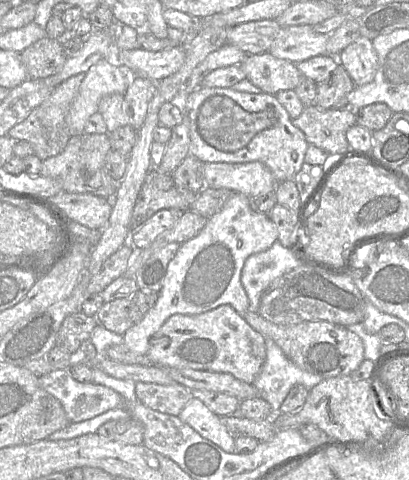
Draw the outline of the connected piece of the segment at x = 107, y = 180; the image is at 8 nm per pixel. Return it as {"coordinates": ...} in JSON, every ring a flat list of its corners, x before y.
{"coordinates":[[109,133,72,136,65,149,56,156,42,161,40,175,52,178,61,183,63,192,90,193,108,199,112,208,118,182,113,181,104,170,106,155,112,150]]}

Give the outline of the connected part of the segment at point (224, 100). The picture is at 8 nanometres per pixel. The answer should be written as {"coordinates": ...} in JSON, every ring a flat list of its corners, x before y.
{"coordinates":[[200,86,182,98,184,119,188,120,191,140,190,155,202,163,263,163,278,183,293,180,304,164,305,153,309,146,305,135,296,128,285,108,275,95,253,94,235,91,232,88,208,88]]}

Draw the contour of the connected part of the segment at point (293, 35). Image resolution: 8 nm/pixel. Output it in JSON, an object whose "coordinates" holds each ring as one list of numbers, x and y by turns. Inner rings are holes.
{"coordinates":[[311,25,282,27,268,52,276,58,297,64,326,54,328,36,316,32]]}

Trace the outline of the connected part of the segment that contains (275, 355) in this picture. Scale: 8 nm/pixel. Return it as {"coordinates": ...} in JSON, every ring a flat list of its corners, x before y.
{"coordinates":[[265,338,265,345,266,360,252,384,258,390,259,397,270,404,274,414,279,413,293,386,303,385,310,391,323,379,296,366,271,338]]}

